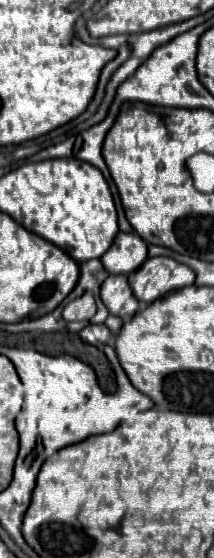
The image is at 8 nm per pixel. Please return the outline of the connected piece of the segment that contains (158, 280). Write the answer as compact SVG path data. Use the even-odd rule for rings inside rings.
M166 256L146 258L146 262L128 278L134 296L146 304L162 298L172 290L194 284L194 272L186 264Z

